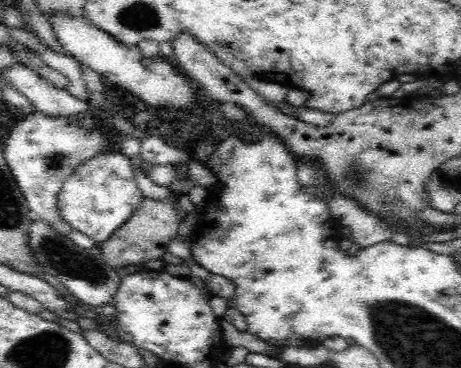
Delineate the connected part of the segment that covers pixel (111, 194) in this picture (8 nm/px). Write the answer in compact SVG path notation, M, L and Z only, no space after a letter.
M120 150L105 151L81 163L75 173L65 179L58 195L58 210L70 226L89 235L95 246L100 247L133 215L143 199L129 158L121 154Z

